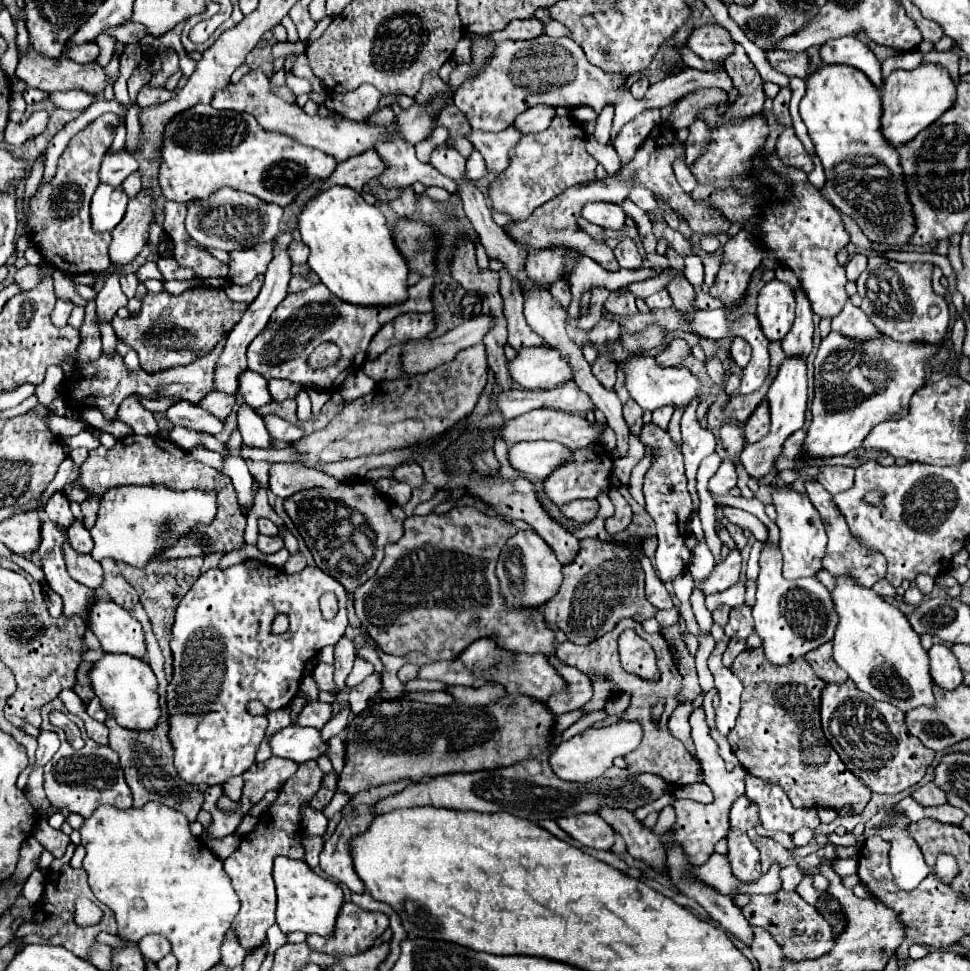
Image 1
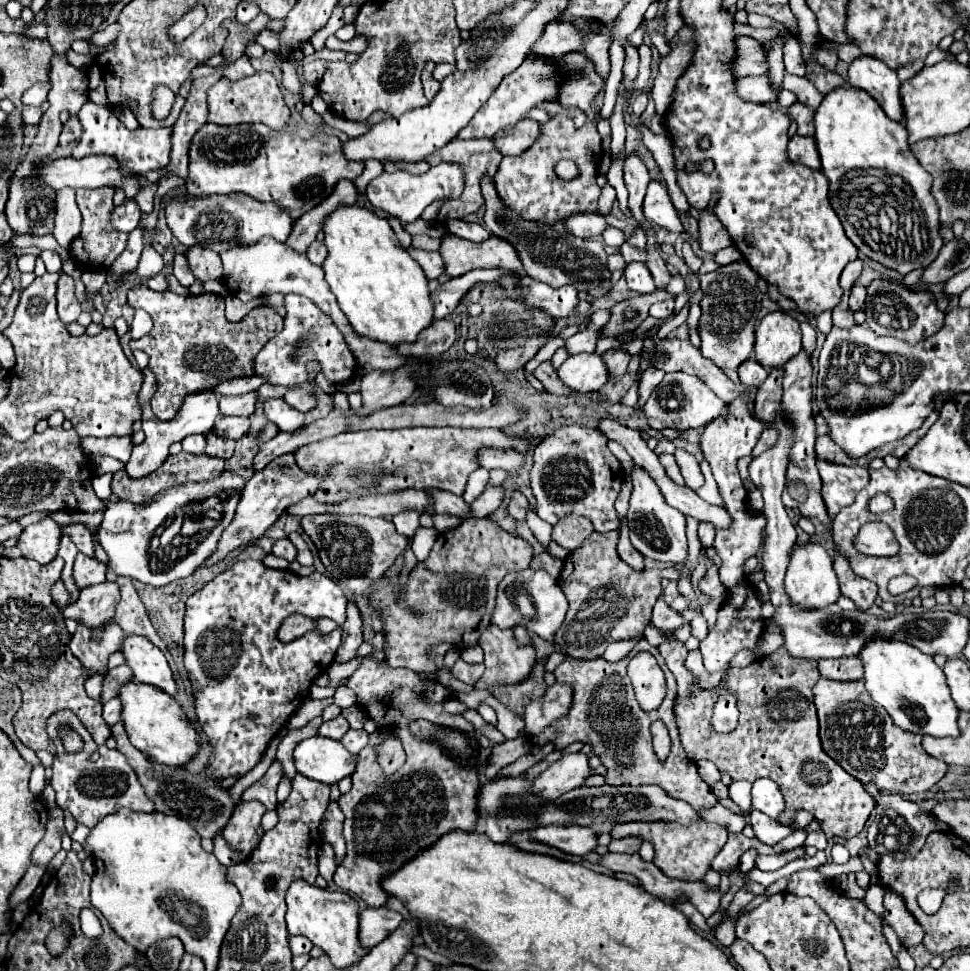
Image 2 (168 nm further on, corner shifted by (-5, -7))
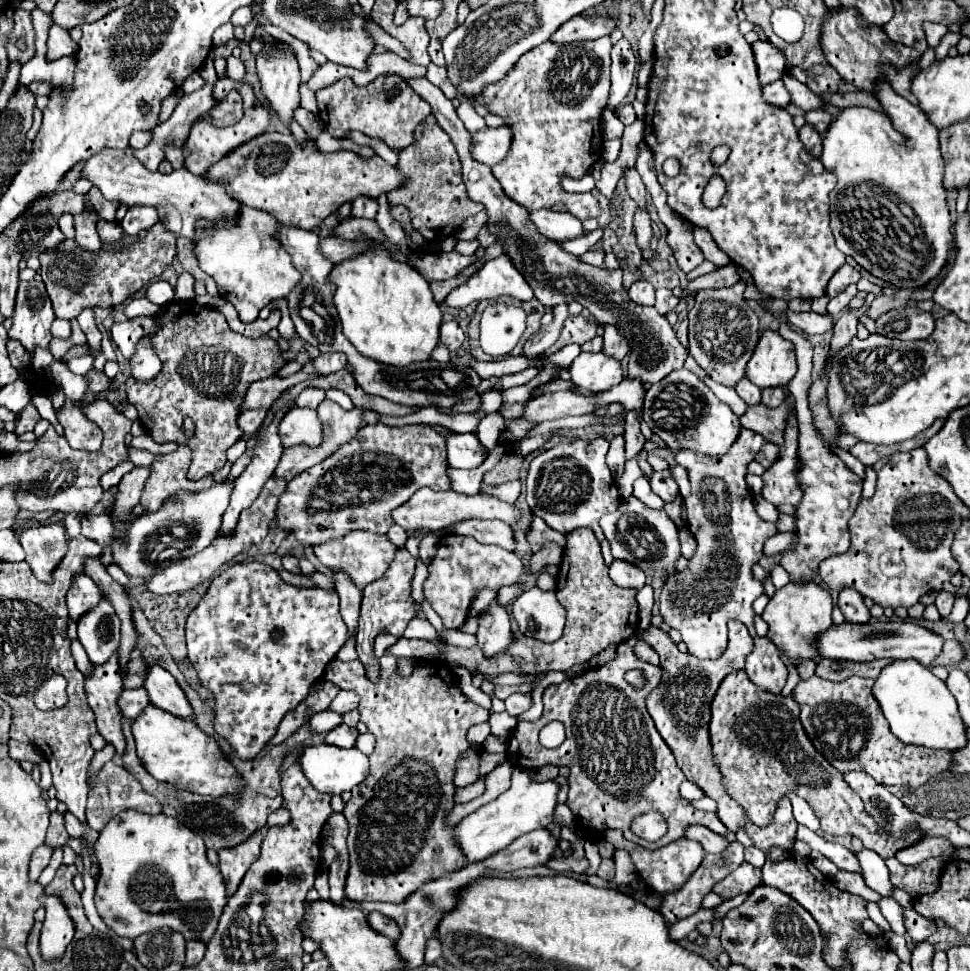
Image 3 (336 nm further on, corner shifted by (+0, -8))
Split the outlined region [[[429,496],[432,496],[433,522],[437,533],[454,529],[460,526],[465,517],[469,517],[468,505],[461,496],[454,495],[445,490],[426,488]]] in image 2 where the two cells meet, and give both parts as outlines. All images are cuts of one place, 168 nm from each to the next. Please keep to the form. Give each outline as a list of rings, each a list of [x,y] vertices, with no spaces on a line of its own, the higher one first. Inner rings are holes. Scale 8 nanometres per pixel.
[[[426,488],[429,496],[432,496],[433,513],[453,514],[455,516],[469,517],[468,505],[461,496],[454,495],[445,490]]]
[[[437,514],[433,515],[434,527],[437,533],[444,532],[446,530],[454,529],[460,526],[464,521],[465,517],[455,516],[453,514]]]

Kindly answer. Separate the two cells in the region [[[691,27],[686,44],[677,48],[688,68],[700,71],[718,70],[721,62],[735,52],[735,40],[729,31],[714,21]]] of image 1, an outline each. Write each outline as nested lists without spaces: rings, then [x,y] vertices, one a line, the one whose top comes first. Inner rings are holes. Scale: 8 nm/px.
[[[714,21],[704,23],[700,27],[691,27],[692,32],[685,46],[695,52],[702,61],[721,64],[735,52],[735,40],[729,31]]]
[[[685,45],[677,48],[677,50],[681,59],[683,59],[682,61],[687,64],[688,68],[694,68],[700,71],[711,71],[718,70],[718,67],[720,67],[720,64],[702,61],[695,52],[690,51]]]

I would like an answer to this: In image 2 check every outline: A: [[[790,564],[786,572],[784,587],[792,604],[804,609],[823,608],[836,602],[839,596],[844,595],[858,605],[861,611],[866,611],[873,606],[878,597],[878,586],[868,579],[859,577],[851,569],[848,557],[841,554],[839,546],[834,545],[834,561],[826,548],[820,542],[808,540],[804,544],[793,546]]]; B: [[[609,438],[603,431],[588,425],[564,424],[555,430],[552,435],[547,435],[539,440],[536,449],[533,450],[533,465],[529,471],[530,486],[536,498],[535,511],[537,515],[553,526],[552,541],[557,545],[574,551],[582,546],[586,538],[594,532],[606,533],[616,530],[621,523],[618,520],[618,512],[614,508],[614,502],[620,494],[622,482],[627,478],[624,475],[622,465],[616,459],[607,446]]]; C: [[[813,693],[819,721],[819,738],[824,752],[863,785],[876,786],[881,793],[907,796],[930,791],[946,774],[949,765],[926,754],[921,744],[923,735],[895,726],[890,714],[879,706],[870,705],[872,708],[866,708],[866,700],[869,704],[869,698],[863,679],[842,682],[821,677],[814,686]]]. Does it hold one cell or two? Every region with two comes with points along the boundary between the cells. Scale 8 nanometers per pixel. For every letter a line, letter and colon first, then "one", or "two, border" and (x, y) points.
A: two, border (833, 562), (832, 567), (841, 594)
B: two, border (553, 527), (566, 514), (575, 512), (586, 517), (595, 531)
C: one

